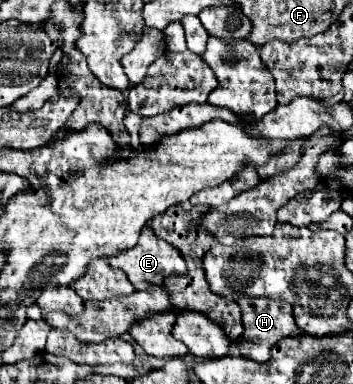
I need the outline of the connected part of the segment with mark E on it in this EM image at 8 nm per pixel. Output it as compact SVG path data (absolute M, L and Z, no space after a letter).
M144 226L138 244L130 248L130 252L114 256L114 260L108 260L108 264L112 268L124 270L136 290L162 286L164 278L172 272L186 272L186 262L182 260L182 254L166 240L154 236L148 226Z

